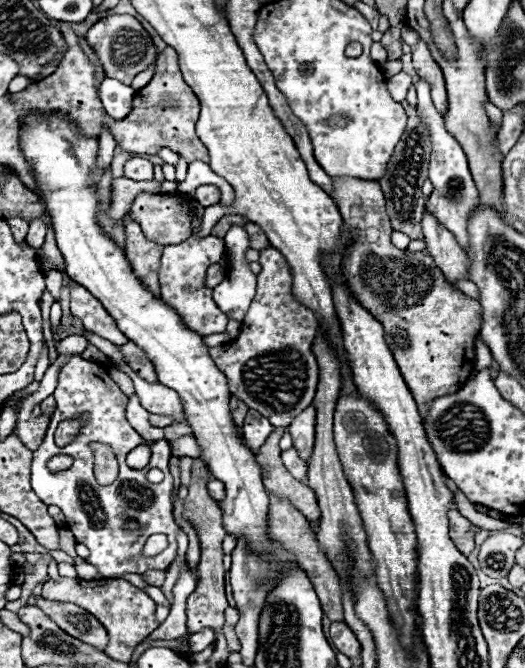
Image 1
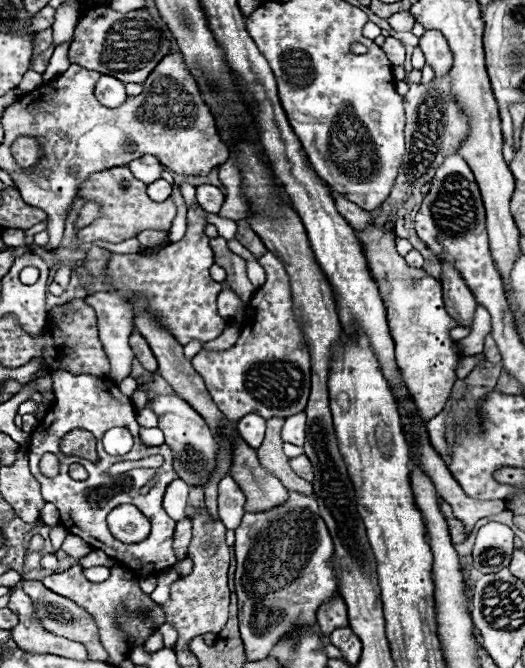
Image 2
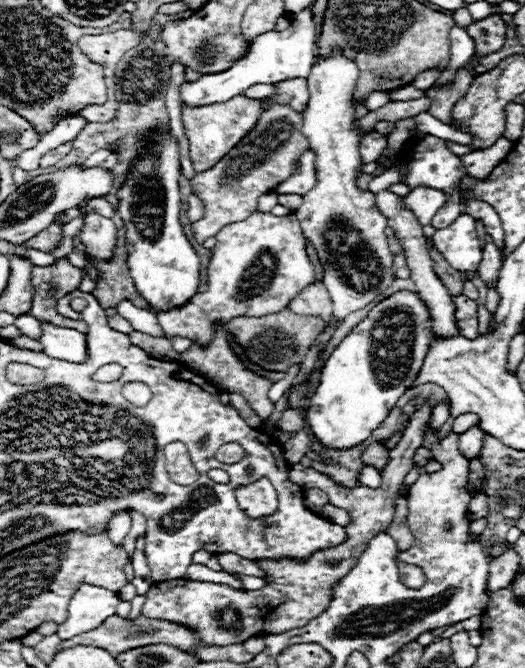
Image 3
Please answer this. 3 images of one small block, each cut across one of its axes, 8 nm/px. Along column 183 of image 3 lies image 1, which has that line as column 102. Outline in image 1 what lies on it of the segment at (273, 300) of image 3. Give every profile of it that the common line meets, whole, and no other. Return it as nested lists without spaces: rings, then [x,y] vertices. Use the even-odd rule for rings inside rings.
[[[80,284],[70,286],[70,312],[82,322],[82,326],[98,336],[110,340],[116,346],[128,342],[128,338],[116,328],[116,322],[108,316],[104,306]]]

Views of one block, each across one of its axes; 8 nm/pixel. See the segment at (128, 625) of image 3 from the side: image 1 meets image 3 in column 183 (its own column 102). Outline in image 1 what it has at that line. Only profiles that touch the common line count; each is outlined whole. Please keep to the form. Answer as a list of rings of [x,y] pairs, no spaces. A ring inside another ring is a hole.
[[[38,600],[42,612],[50,616],[66,634],[92,644],[98,650],[104,650],[108,644],[108,632],[102,628],[102,624],[90,616],[84,608],[78,608],[76,604],[64,604],[64,602],[52,602],[52,600]]]

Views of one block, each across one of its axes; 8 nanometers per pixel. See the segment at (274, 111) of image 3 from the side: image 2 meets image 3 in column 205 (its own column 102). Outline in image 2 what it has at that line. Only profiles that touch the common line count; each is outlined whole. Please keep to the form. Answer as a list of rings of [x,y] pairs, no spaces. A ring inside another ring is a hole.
[[[116,166],[110,170],[102,170],[94,176],[90,176],[82,186],[80,186],[82,198],[84,200],[94,200],[102,206],[102,216],[94,220],[90,226],[86,226],[82,232],[78,232],[76,242],[94,242],[94,240],[104,240],[118,244],[122,240],[134,238],[142,230],[170,230],[172,220],[176,216],[176,206],[168,198],[164,202],[154,202],[146,194],[146,184],[142,184],[126,166]]]

